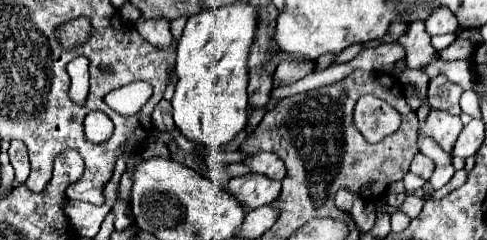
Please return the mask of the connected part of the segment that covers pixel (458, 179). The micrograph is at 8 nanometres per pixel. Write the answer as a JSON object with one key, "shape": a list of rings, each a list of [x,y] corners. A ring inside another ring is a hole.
{"shape":[[[458,170],[458,172],[450,178],[450,182],[446,182],[446,184],[444,184],[442,188],[438,188],[438,190],[432,190],[426,198],[444,198],[444,196],[448,196],[452,190],[456,190],[458,186],[462,186],[466,178],[468,178],[468,172],[466,172],[466,170]]]}

